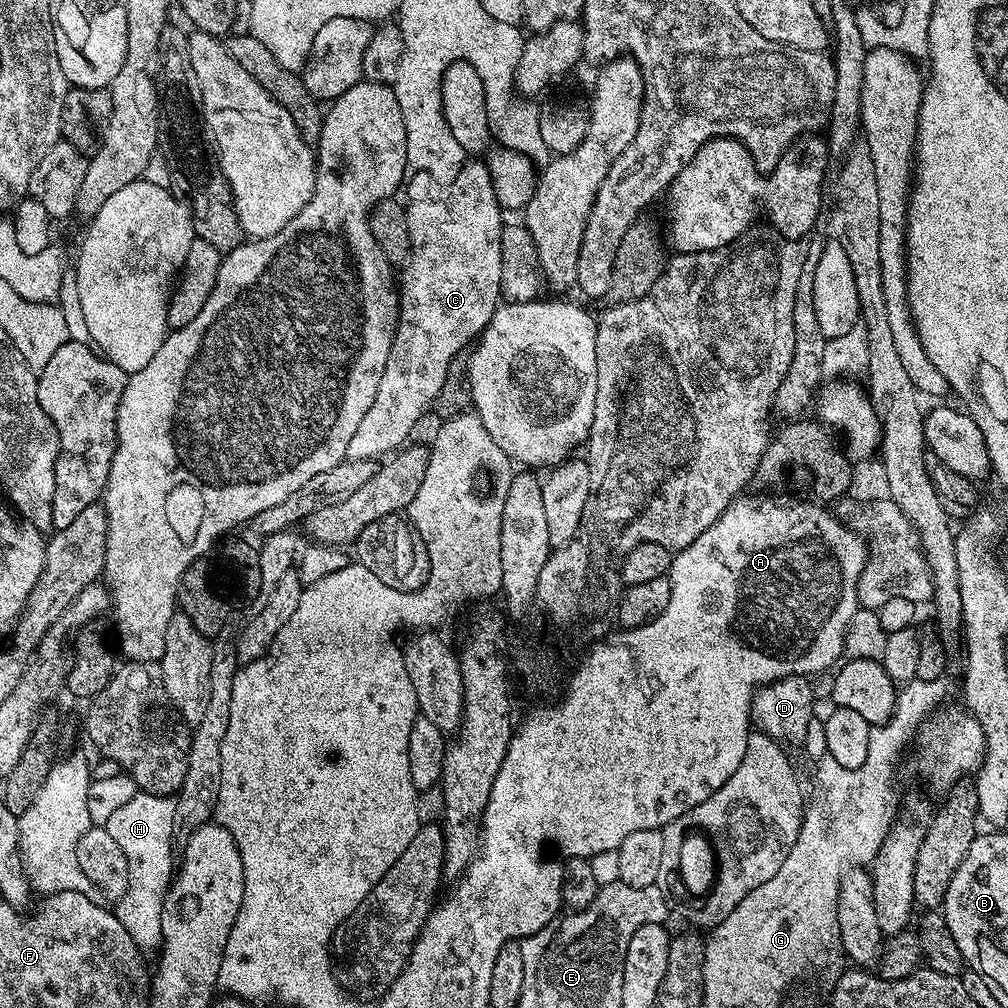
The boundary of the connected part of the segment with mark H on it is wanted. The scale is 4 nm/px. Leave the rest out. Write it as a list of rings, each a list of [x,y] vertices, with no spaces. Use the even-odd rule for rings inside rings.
[[[137,791],[130,802],[118,807],[110,815],[106,825],[110,838],[122,846],[122,854],[126,854],[126,862],[130,866],[130,882],[126,886],[126,894],[115,901],[114,911],[122,926],[130,930],[130,938],[134,938],[134,942],[145,954],[159,953],[160,945],[164,943],[162,906],[174,875],[172,840],[176,836],[175,813],[176,801],[172,796],[155,796]]]

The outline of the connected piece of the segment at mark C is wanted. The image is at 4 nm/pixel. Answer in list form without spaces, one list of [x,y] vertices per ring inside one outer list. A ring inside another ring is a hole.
[[[480,158],[469,159],[443,191],[441,196],[433,200],[420,200],[417,204],[407,205],[408,237],[412,253],[408,255],[407,264],[403,265],[401,272],[404,273],[398,276],[400,321],[396,323],[390,358],[386,358],[386,370],[382,370],[382,382],[378,382],[378,394],[374,394],[370,410],[362,414],[362,423],[358,425],[358,430],[354,430],[354,438],[350,438],[349,460],[379,461],[409,443],[408,435],[415,430],[416,423],[435,405],[438,390],[442,390],[442,382],[446,382],[450,362],[454,362],[454,358],[479,337],[490,322],[497,304],[501,303],[500,238],[506,216],[495,196],[487,163]]]

